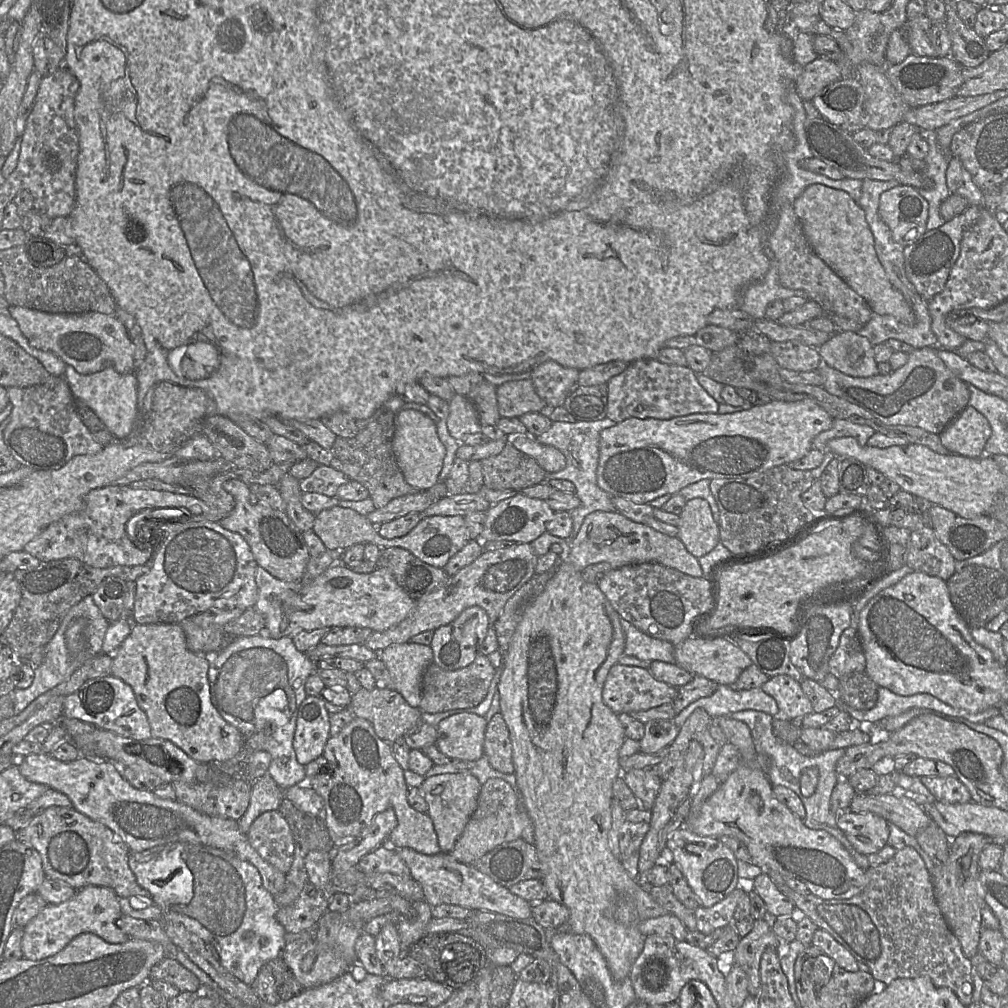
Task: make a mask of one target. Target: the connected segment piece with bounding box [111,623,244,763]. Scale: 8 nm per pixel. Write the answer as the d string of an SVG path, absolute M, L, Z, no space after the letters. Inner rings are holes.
M179 623L135 624L112 656L111 674L131 686L139 707L145 712L152 737L169 740L199 763L218 763L233 758L244 747L241 732L229 724L211 701L208 679L210 657L190 651Z

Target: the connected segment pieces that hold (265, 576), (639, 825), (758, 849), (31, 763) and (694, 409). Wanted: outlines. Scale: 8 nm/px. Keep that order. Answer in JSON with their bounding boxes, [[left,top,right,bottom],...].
[[253,563,416,639],[619,819,650,879],[685,716,867,899],[16,752,285,896],[607,358,719,423]]

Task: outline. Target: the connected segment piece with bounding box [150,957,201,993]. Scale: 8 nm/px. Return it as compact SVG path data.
M166 957L155 964L150 970L150 980L167 982L180 992L201 992L199 979L173 957Z

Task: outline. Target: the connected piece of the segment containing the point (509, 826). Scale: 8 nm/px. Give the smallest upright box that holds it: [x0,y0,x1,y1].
[449,778,523,865]

